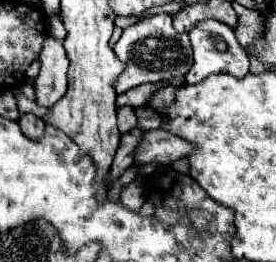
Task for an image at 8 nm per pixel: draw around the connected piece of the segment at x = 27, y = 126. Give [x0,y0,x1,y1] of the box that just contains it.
[20,113,44,139]

